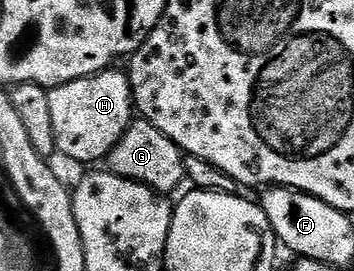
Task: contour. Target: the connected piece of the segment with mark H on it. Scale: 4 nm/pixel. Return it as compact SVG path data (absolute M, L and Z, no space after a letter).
M111 67L103 71L103 73L97 73L96 75L88 75L84 79L76 79L72 83L64 83L63 85L57 85L56 88L49 90L48 92L48 104L52 110L52 128L56 135L56 150L59 154L63 153L70 161L98 161L101 159L109 158L110 152L116 147L116 143L120 143L120 139L124 135L124 131L128 131L132 118L135 116L136 110L134 107L134 96L130 90L130 79L125 72L122 73L118 70L118 67Z

